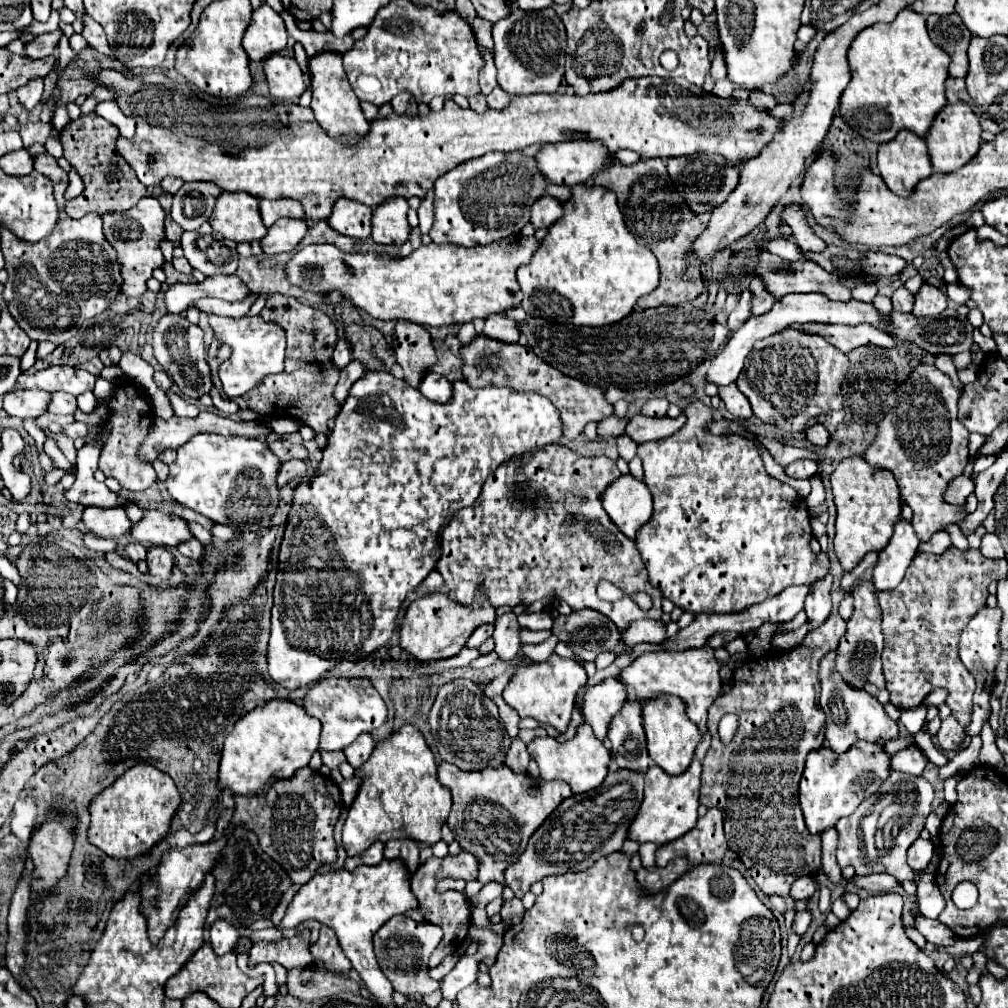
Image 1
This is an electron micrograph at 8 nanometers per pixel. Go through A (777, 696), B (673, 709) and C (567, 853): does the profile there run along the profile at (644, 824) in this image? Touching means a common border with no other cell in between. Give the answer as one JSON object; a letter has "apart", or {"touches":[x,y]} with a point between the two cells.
{"A":{"touches":[700,783]},"B":{"touches":[673,774]},"C":{"touches":[639,807]}}

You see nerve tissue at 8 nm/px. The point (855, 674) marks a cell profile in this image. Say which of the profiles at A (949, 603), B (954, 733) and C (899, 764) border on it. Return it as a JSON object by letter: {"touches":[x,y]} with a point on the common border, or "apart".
{"A":{"touches":[881,630]},"B":"apart","C":"apart"}

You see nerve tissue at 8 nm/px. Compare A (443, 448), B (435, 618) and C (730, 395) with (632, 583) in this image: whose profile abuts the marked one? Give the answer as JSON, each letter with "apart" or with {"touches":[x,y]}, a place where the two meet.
{"A":{"touches":[480,494]},"B":{"touches":[472,597]},"C":"apart"}

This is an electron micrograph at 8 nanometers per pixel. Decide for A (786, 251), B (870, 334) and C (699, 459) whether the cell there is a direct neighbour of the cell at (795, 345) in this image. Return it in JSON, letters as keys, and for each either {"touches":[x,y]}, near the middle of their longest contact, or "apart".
{"A":"apart","B":{"touches":[824,337]},"C":"apart"}

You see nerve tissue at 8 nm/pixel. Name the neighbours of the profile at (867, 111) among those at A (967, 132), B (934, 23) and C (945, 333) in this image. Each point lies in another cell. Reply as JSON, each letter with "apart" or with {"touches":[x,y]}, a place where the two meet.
{"A":{"touches":[934,118]},"B":{"touches":[938,46]},"C":"apart"}

